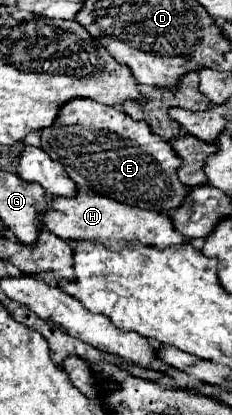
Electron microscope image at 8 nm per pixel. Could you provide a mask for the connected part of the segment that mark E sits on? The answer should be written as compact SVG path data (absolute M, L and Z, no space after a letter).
M73 98L67 100L53 122L53 126L41 128L41 148L57 162L63 164L69 178L79 186L79 190L91 192L91 194L103 194L117 202L133 204L139 208L155 210L161 214L169 214L173 208L177 208L187 192L187 186L177 180L177 166L179 158L173 154L173 148L169 142L165 142L161 136L153 134L149 126L141 120L133 120L125 112L117 110L115 106L99 104L91 98Z

